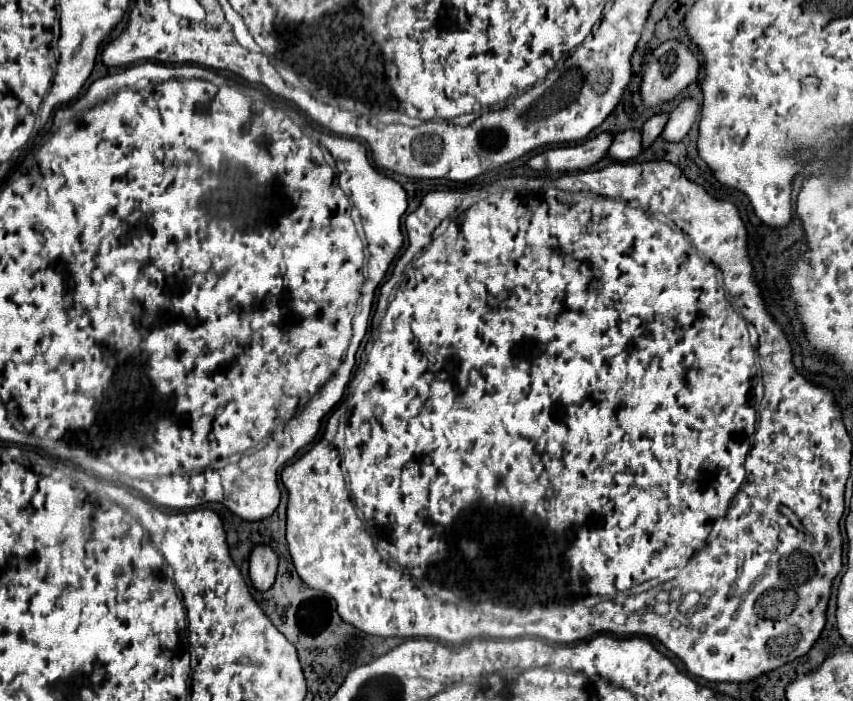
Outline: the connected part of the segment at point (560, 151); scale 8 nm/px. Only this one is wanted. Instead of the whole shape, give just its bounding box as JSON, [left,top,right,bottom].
[528,132,614,172]

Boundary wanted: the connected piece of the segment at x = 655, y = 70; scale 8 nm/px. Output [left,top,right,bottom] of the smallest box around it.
[642,40,700,106]

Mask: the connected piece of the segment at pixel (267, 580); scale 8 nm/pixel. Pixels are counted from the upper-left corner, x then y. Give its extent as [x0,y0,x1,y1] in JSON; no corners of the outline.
[250,544,278,590]

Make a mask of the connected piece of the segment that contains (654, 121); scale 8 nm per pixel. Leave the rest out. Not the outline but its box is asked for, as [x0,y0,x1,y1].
[642,112,668,148]

